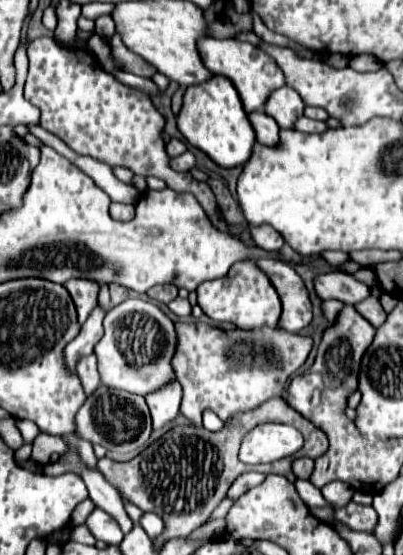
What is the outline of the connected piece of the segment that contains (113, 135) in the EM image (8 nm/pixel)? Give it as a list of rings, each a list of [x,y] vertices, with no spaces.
[[[55,37],[29,41],[27,57],[29,75],[25,83],[25,99],[39,107],[41,127],[61,137],[61,141],[79,155],[89,155],[111,167],[119,165],[131,169],[135,175],[159,177],[173,191],[195,195],[215,227],[235,233],[225,221],[217,221],[217,201],[209,185],[193,179],[191,173],[177,173],[169,167],[169,157],[161,139],[165,117],[155,109],[145,91],[123,85],[117,77],[105,73],[87,47],[59,45]]]

